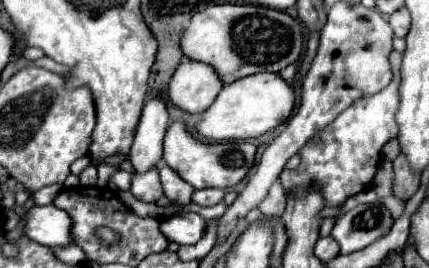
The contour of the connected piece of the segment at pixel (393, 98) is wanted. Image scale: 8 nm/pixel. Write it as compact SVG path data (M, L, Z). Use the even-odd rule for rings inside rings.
M392 51L390 55L390 65L394 71L392 83L382 89L376 95L362 97L350 105L350 109L342 111L332 125L322 129L318 137L310 139L302 149L300 149L300 165L292 171L284 169L280 179L286 191L292 187L306 187L312 181L318 185L322 183L322 193L326 199L328 207L342 207L346 199L354 197L356 193L368 189L372 185L372 179L378 171L378 165L382 161L382 147L398 135L398 123L396 123L396 113L400 105L400 67L402 67L402 53Z

